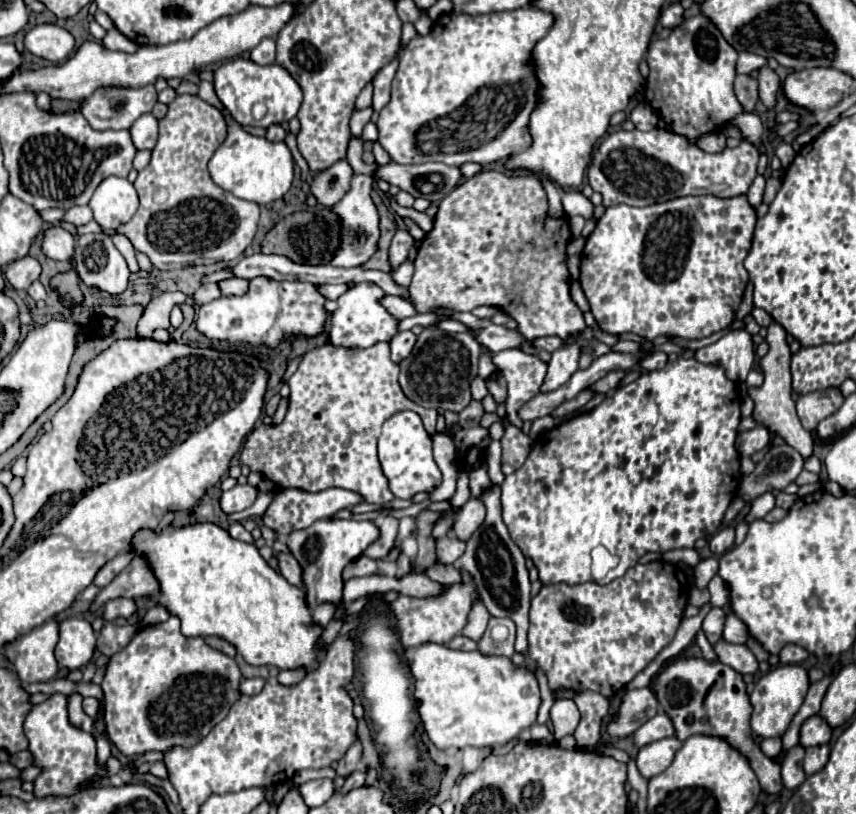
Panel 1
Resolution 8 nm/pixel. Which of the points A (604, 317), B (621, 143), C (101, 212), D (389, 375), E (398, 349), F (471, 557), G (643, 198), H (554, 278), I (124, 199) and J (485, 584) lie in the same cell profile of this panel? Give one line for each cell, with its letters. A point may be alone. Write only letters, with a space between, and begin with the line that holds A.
A
B G
C I
D
E
F J
H

